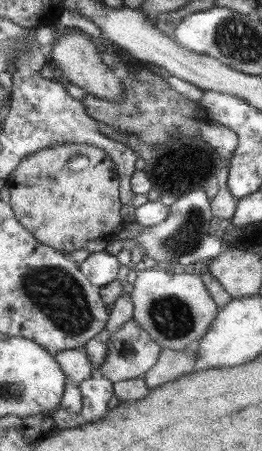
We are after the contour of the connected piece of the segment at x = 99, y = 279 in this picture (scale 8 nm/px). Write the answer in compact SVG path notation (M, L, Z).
M100 251L88 253L86 259L79 265L80 272L86 276L92 286L100 288L116 279L119 262L114 255Z

